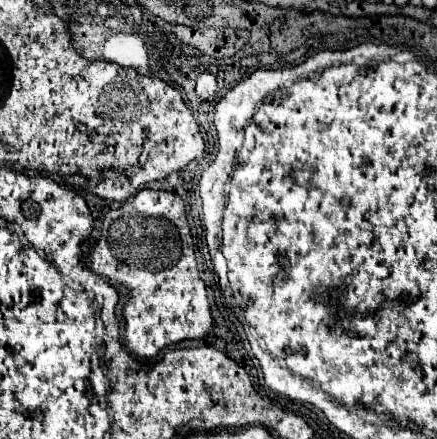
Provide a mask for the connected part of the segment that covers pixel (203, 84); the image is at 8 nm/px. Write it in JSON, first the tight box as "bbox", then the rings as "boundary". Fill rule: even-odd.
{"bbox":[197,72,217,100],"boundary":[[[203,72],[201,76],[199,76],[199,80],[197,80],[197,96],[201,98],[201,100],[209,100],[209,98],[213,98],[215,96],[215,88],[217,88],[217,80],[215,80],[215,76],[211,74],[211,72]]]}

